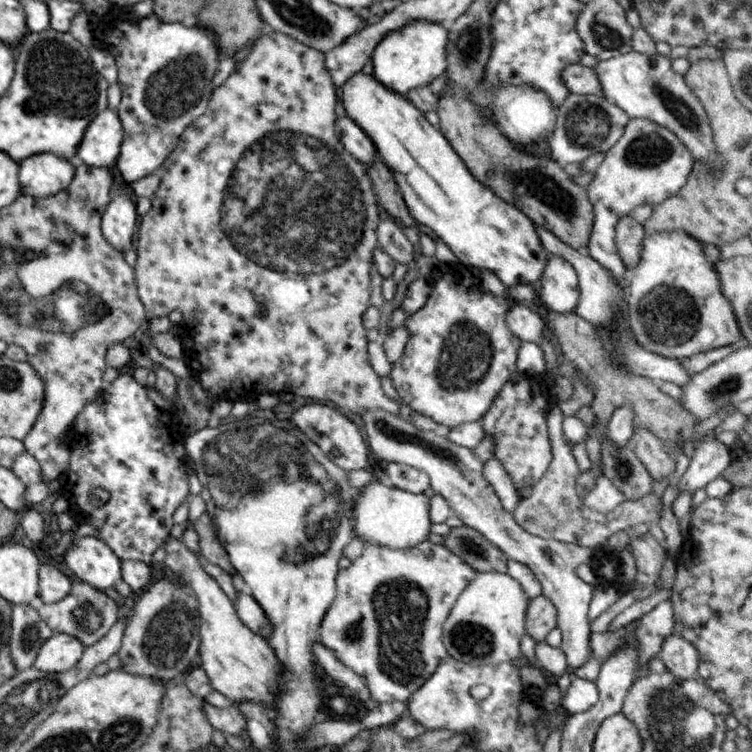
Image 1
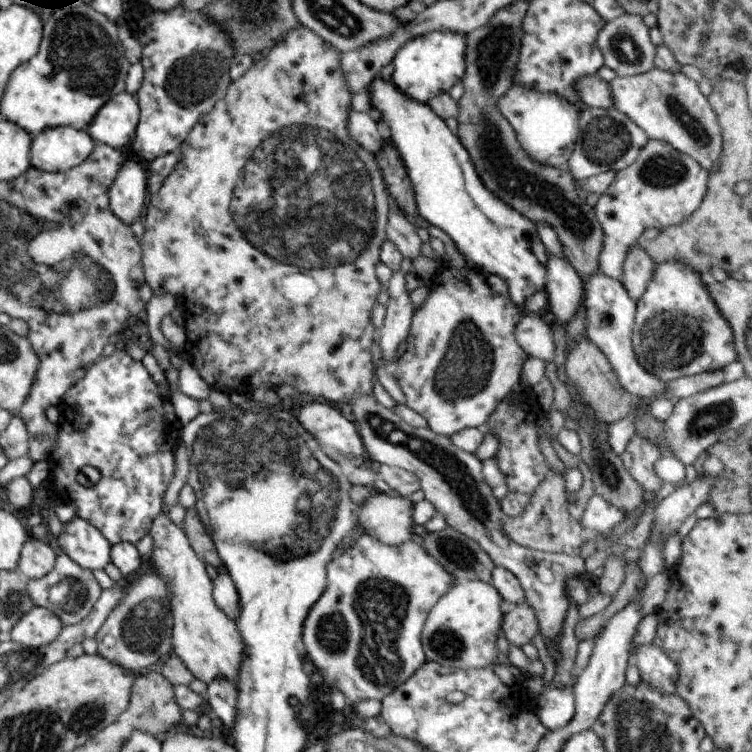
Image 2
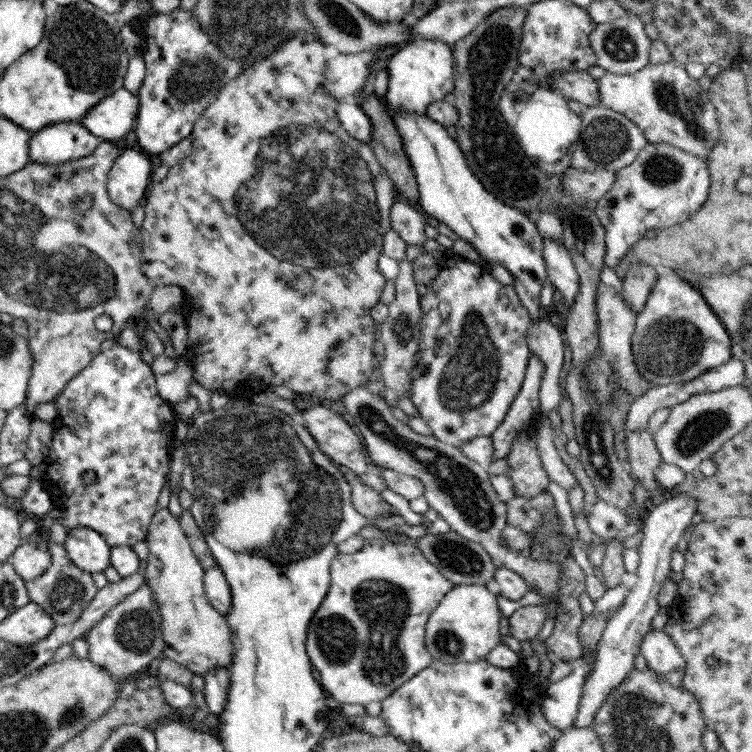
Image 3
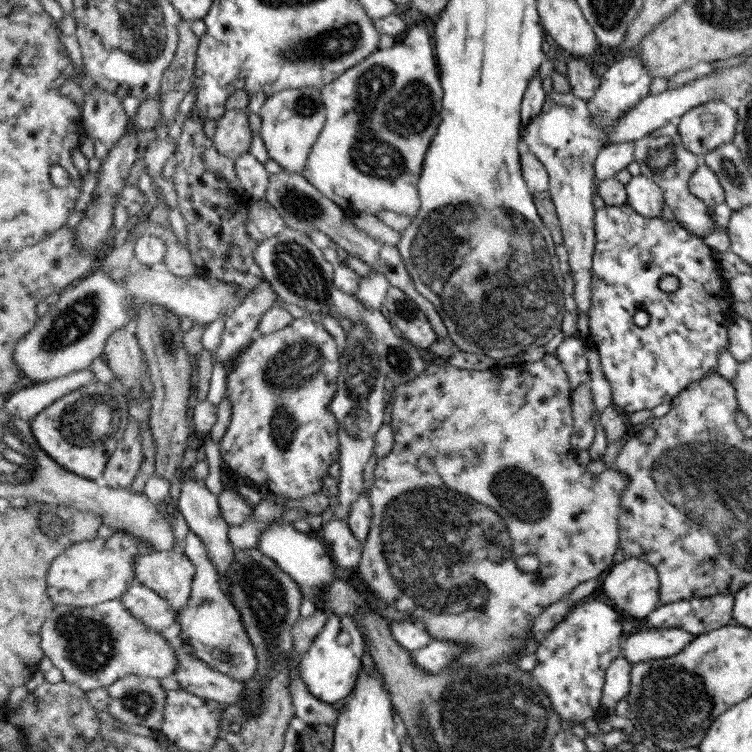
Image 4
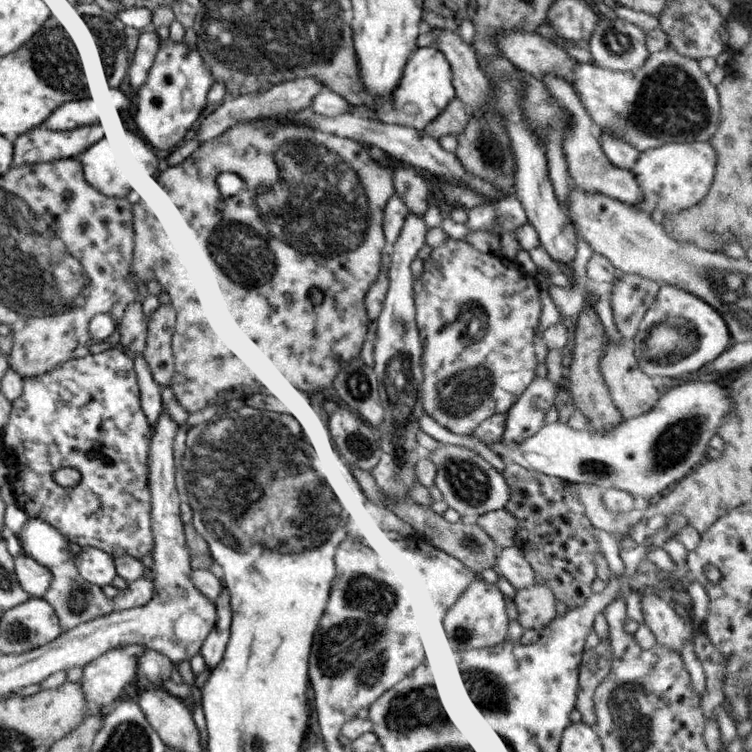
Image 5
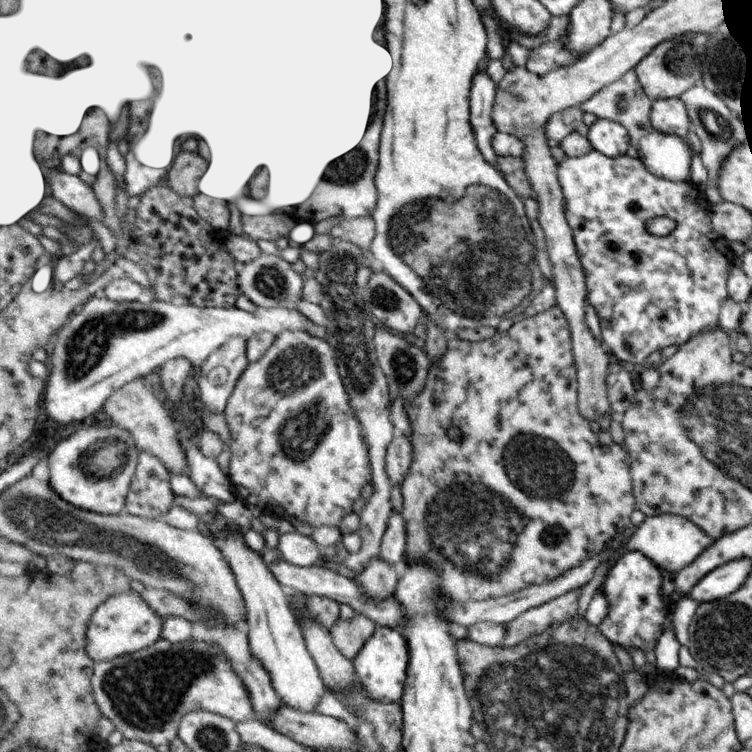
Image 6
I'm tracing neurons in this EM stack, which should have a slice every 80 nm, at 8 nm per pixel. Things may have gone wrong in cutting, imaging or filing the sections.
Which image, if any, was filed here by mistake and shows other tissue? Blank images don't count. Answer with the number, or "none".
none

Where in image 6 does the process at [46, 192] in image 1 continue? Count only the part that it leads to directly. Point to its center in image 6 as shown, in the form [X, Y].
[749, 541]

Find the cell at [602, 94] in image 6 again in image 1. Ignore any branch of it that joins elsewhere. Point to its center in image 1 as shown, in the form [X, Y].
[86, 614]

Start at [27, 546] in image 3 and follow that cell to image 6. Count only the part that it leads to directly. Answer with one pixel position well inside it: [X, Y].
[668, 115]

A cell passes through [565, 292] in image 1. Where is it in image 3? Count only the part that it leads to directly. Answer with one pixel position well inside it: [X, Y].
[560, 270]

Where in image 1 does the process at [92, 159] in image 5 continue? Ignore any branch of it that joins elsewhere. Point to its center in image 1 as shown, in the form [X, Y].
[121, 217]

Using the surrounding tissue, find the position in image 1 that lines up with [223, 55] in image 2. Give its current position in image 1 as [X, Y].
[200, 67]

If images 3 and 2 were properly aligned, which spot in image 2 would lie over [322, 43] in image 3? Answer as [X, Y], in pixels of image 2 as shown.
[322, 44]

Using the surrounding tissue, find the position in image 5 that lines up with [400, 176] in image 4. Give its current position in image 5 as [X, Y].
[351, 582]

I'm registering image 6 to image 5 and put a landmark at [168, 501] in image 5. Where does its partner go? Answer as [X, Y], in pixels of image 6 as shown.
[552, 220]

